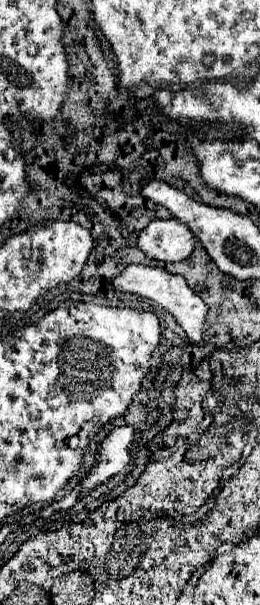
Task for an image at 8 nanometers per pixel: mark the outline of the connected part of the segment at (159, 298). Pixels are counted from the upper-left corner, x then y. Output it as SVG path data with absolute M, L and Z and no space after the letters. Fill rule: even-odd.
M127 264L125 270L113 278L113 286L117 290L123 292L133 292L139 294L143 298L155 300L157 304L161 304L169 314L173 314L173 318L177 320L177 324L185 330L185 334L189 336L191 342L195 344L205 344L203 340L203 332L205 332L205 314L207 314L207 304L187 286L185 278L179 274L171 274L163 268L151 268L151 266L141 266L141 264Z

